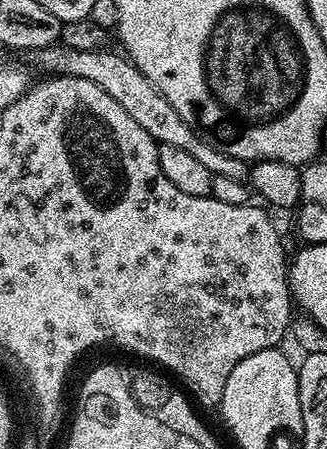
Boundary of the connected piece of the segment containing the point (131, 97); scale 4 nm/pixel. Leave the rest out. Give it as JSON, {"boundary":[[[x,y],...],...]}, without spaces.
{"boundary":[[[53,45],[43,47],[40,51],[35,52],[34,58],[38,66],[49,73],[51,76],[69,75],[70,77],[82,77],[86,81],[94,81],[94,85],[99,85],[104,92],[110,93],[146,133],[158,145],[175,145],[177,149],[183,149],[185,153],[190,153],[206,169],[210,169],[212,176],[221,175],[222,177],[234,177],[235,179],[247,180],[250,175],[250,163],[247,159],[230,157],[222,149],[218,149],[216,144],[208,142],[200,132],[196,131],[182,117],[178,117],[178,109],[162,97],[162,93],[152,84],[147,77],[132,64],[132,60],[127,55],[116,49],[107,49],[103,51],[79,51],[78,49],[68,48],[63,45]]]}

